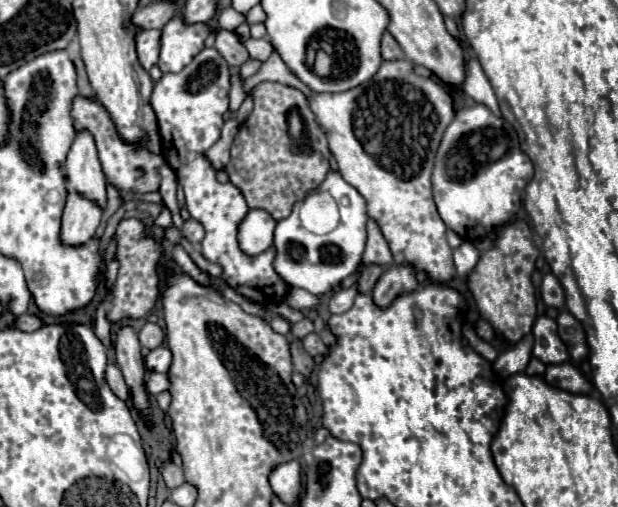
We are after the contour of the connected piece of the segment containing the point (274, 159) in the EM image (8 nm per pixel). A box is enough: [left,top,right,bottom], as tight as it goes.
[225,82,329,220]

